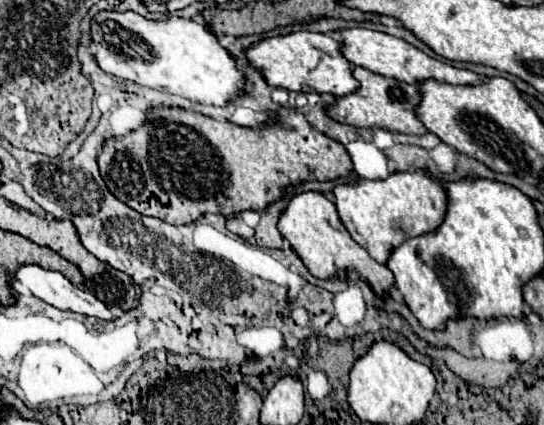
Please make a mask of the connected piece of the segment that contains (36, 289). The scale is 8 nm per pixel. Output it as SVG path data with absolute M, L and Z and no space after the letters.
M23 265L17 271L17 279L31 289L31 293L45 303L61 309L73 311L79 315L91 315L97 319L113 321L115 315L101 303L91 291L85 291L79 285L73 285L61 273L41 269L39 265Z

